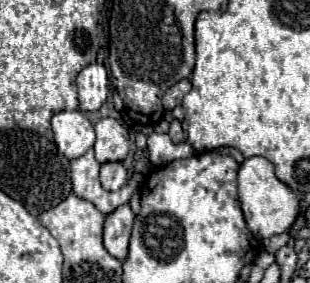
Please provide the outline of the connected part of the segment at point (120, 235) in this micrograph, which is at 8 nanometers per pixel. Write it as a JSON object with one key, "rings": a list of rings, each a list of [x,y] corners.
{"rings":[[[130,204],[118,206],[118,210],[108,214],[104,222],[104,246],[120,262],[124,262],[128,256],[128,240],[132,224],[134,224],[134,214],[130,210]]]}

